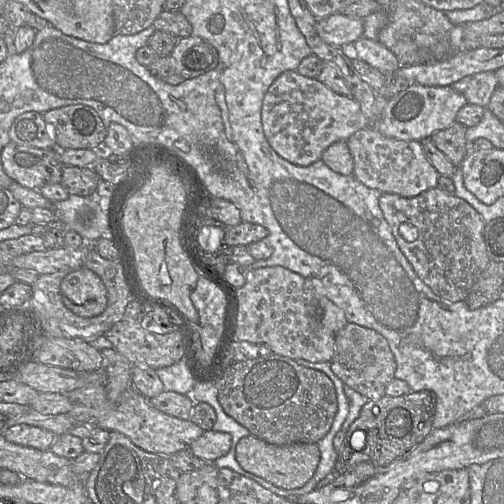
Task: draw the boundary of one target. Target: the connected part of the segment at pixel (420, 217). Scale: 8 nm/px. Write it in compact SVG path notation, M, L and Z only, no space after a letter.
M438 187L415 197L383 193L379 206L400 250L418 277L445 300L465 300L490 262L483 239L486 223L481 215L462 198Z

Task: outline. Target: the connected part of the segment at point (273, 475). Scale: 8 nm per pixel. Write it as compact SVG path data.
M252 434L239 440L235 457L240 466L273 485L283 489L295 489L304 486L315 474L321 453L317 443L295 443L272 445Z

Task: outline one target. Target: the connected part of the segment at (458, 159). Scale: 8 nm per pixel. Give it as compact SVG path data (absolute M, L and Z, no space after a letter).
M455 121L448 128L437 131L430 137L435 147L457 168L460 168L467 156L466 129L467 127Z

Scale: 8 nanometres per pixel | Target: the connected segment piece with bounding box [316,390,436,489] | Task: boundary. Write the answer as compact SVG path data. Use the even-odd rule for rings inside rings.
M428 390L412 391L399 397L384 395L378 400L369 400L361 408L359 417L346 433L343 449L337 454L334 471L322 479L316 489L328 485L360 463L372 463L375 467L385 467L404 456L433 430L435 411L436 394Z

